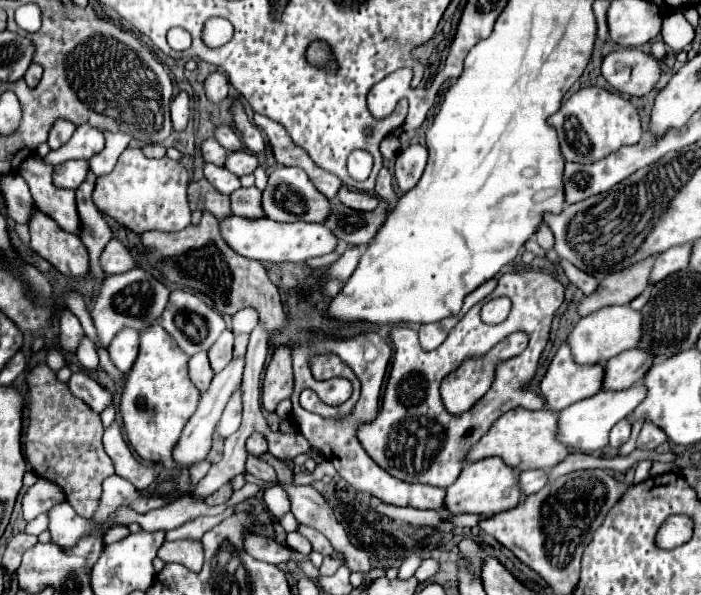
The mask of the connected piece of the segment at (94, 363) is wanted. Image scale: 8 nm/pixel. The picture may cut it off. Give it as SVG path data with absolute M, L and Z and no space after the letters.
M84 336L84 338L80 340L80 346L78 346L78 350L76 350L76 358L78 358L78 362L82 364L82 368L86 368L86 370L98 368L98 354L96 354L94 342L92 342L88 336Z

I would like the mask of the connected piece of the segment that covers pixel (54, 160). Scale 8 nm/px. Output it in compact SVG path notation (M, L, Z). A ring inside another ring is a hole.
M84 124L76 128L74 136L66 146L62 146L62 150L52 150L44 160L52 166L62 164L66 160L78 160L78 158L90 160L94 154L102 152L102 146L104 146L104 134Z

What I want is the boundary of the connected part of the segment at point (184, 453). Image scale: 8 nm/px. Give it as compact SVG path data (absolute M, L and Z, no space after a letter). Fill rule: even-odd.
M232 360L222 372L214 374L214 378L212 378L208 390L202 392L198 410L194 412L194 416L192 416L192 418L188 420L188 424L184 426L182 436L180 436L180 440L178 440L178 444L174 446L174 452L172 452L174 462L176 462L178 466L186 464L186 468L188 468L188 466L192 466L192 464L196 464L198 460L204 460L204 458L208 456L208 452L210 452L210 442L212 442L212 434L214 434L214 426L216 426L216 422L220 420L220 414L222 414L222 410L224 410L228 398L232 396L232 392L238 388L238 384L240 384L240 380L242 380L242 368L244 368L244 360Z

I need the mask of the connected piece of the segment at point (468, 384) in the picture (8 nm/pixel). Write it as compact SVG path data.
M510 334L506 336L502 342L498 342L488 354L484 356L478 356L478 358L466 358L462 362L462 366L454 372L454 374L448 374L444 380L442 380L442 386L440 386L440 392L442 392L442 400L444 400L444 406L448 412L452 414L460 414L460 412L466 412L474 406L474 402L478 398L482 398L486 394L486 390L490 388L492 384L492 376L494 376L494 368L498 362L506 360L506 358L512 358L516 354L520 354L528 344L528 338L526 334Z

